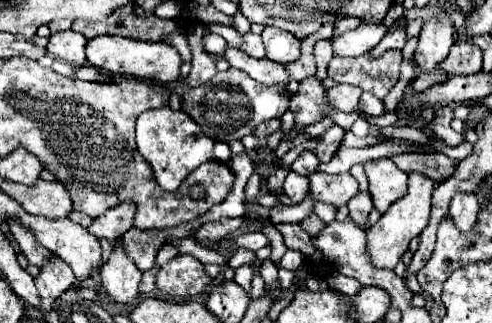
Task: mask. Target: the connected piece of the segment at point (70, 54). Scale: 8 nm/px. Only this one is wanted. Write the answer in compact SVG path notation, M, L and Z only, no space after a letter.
M66 30L66 32L56 32L50 36L46 50L56 56L62 58L74 66L84 66L86 58L84 58L84 46L86 46L86 38L74 30Z

